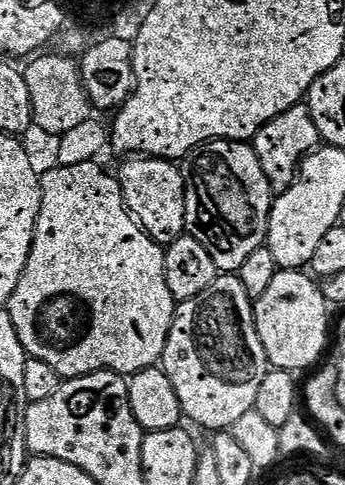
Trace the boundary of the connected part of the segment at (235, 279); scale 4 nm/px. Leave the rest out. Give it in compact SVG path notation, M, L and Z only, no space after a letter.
M220 275L202 295L186 299L176 306L176 317L172 320L170 335L162 358L164 373L170 375L174 389L178 391L180 408L185 418L197 421L208 429L227 430L235 426L242 415L255 408L258 391L270 366L266 347L256 330L256 310L253 298L242 287L239 276Z

